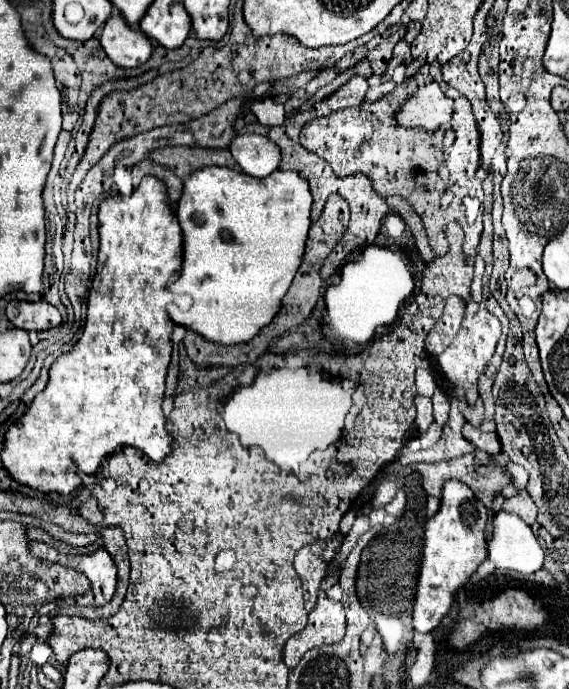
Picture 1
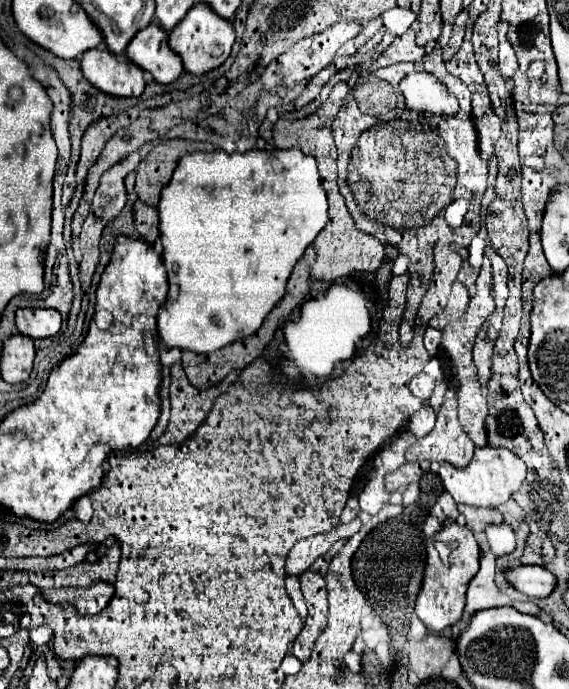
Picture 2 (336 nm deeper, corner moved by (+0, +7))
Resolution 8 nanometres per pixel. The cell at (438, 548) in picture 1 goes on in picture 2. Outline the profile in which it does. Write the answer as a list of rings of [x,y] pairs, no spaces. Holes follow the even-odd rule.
[[[446,520],[441,530],[434,536],[426,538],[424,576],[450,576],[450,580],[424,578],[422,590],[416,598],[416,614],[430,632],[440,632],[448,626],[454,626],[460,620],[466,602],[468,584],[478,572],[478,560],[480,560],[480,548],[478,542],[474,540],[474,534],[466,526],[454,520]]]

